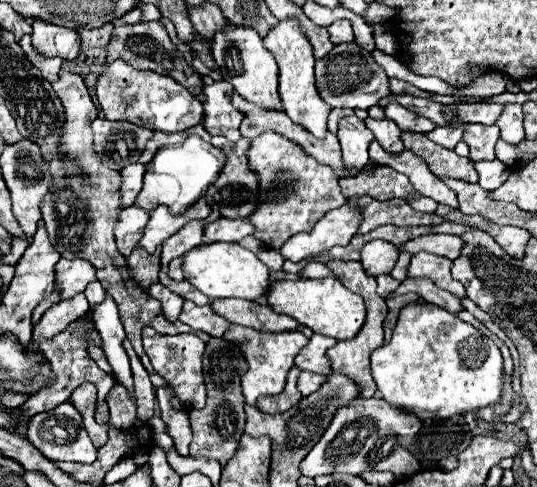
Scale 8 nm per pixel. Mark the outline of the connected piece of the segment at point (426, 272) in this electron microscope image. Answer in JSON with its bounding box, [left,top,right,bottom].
[409,252,465,298]

